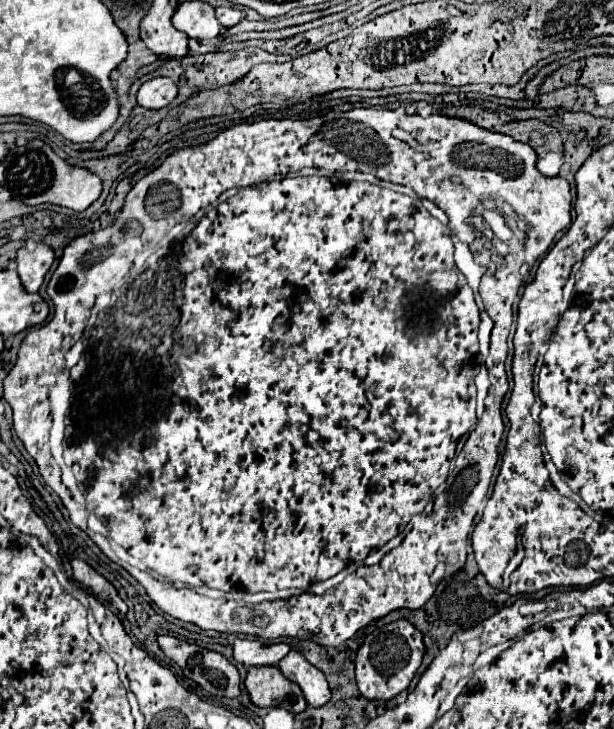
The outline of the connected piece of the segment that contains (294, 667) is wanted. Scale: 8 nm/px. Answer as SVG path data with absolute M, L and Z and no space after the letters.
M291 649L281 661L279 661L279 671L293 683L297 683L311 707L321 707L329 701L331 691L327 685L325 675L313 667L299 651Z

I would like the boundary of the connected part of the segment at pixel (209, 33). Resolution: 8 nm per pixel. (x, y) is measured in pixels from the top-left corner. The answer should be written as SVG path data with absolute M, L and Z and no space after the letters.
M181 1L173 13L173 27L193 39L215 39L221 31L215 9L205 1Z

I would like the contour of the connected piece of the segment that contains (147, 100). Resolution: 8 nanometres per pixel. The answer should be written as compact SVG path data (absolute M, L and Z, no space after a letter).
M153 77L137 91L137 103L145 109L161 109L177 97L177 85L169 77Z

